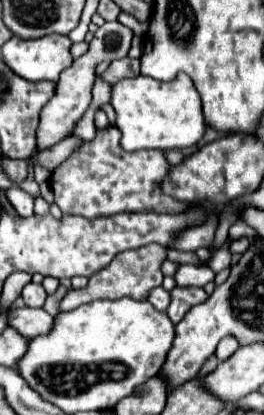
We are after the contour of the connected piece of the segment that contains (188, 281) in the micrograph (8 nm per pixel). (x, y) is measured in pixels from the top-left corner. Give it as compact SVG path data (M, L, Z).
M178 265L174 281L178 287L204 287L214 279L214 271L208 265Z

